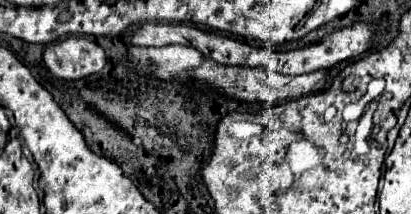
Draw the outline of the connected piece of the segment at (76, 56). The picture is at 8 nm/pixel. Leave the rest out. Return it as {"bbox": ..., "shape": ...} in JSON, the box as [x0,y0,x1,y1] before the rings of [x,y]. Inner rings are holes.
{"bbox":[43,38,105,80],"shape":[[[65,38],[53,42],[43,52],[49,72],[61,80],[79,80],[99,72],[105,66],[105,52],[87,38]]]}

